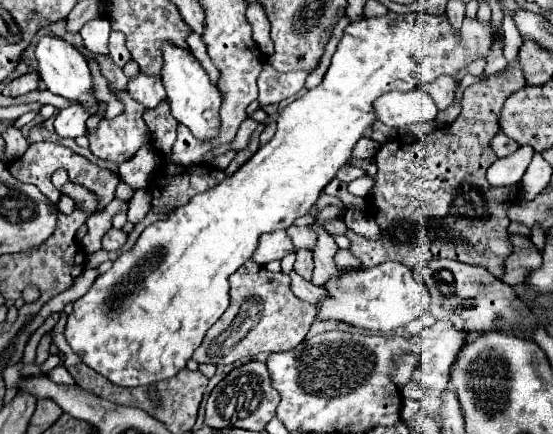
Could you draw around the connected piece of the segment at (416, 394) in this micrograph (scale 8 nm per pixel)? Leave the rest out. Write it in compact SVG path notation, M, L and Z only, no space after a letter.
M412 377L412 381L401 389L401 395L405 399L420 400L420 385L418 385L418 381L414 377Z

